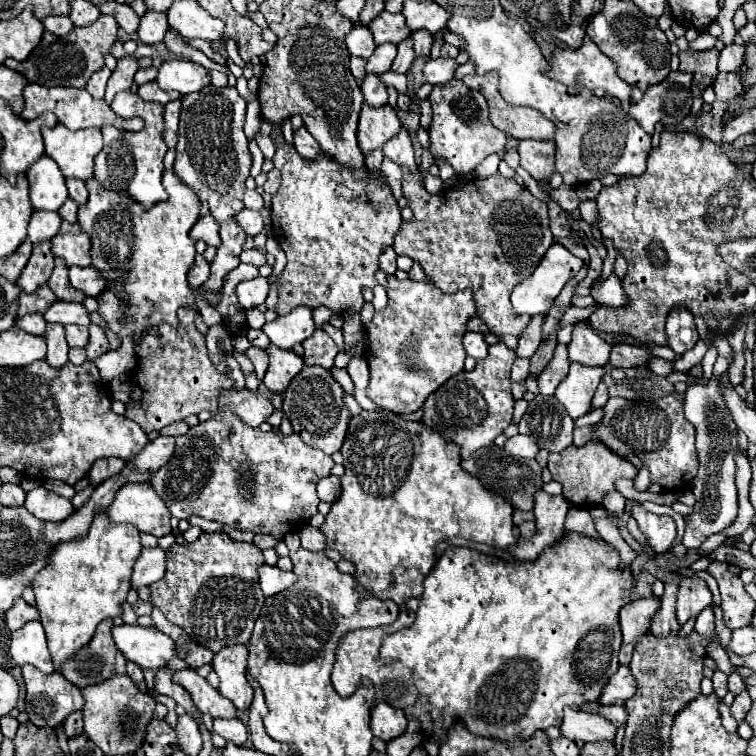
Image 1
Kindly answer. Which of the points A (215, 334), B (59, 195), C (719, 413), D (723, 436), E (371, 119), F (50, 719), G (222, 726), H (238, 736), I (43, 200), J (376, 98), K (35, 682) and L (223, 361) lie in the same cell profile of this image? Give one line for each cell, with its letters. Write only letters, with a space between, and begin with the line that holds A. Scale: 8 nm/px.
A L
B I
C D
E
F K
G H
J

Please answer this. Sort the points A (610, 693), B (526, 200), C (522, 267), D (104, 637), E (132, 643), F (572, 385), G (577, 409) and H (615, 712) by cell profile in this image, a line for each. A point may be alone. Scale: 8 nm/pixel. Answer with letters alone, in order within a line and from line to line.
A
B C
D
E
F G
H

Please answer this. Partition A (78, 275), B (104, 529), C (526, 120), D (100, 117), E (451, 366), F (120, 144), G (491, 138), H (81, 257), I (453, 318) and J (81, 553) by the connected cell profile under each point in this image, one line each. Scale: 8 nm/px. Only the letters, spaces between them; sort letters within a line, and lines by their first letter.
A
B J
C
D
E I
F
G
H

